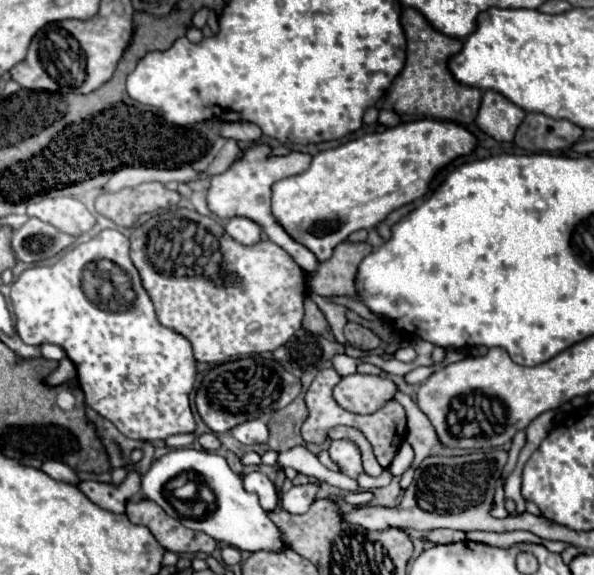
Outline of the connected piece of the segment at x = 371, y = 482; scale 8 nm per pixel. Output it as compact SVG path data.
M383 471L381 477L369 477L367 473L363 473L363 475L359 477L359 487L361 487L363 491L369 491L369 489L375 489L375 487L385 487L389 481L391 481L391 477L387 475L387 471Z

